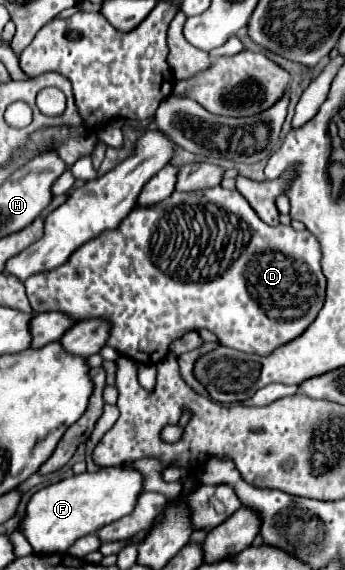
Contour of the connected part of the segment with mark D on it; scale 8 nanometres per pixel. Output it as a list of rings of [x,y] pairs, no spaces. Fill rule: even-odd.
[[[214,186],[214,188],[204,188],[204,190],[192,190],[192,192],[176,192],[170,198],[166,198],[164,202],[158,202],[152,206],[136,206],[128,214],[128,218],[122,222],[122,228],[118,228],[110,234],[102,234],[100,238],[96,238],[92,242],[86,242],[84,246],[80,246],[80,250],[76,250],[76,254],[70,256],[70,260],[64,266],[60,266],[58,270],[52,270],[52,272],[30,276],[24,286],[26,286],[26,296],[28,296],[34,312],[40,314],[40,312],[58,310],[58,312],[70,314],[76,320],[102,316],[112,324],[108,346],[112,346],[122,356],[126,356],[138,364],[154,366],[168,356],[170,344],[174,340],[182,338],[184,332],[198,332],[202,328],[214,332],[220,338],[220,342],[228,348],[248,352],[248,354],[258,354],[258,356],[272,354],[272,350],[276,350],[278,346],[284,346],[284,344],[292,342],[294,338],[298,338],[316,320],[316,316],[324,304],[326,278],[320,268],[320,244],[308,230],[296,232],[292,226],[282,226],[282,224],[272,228],[256,216],[252,206],[244,198],[240,198],[240,194],[236,194],[236,190],[226,190],[222,186]]]

